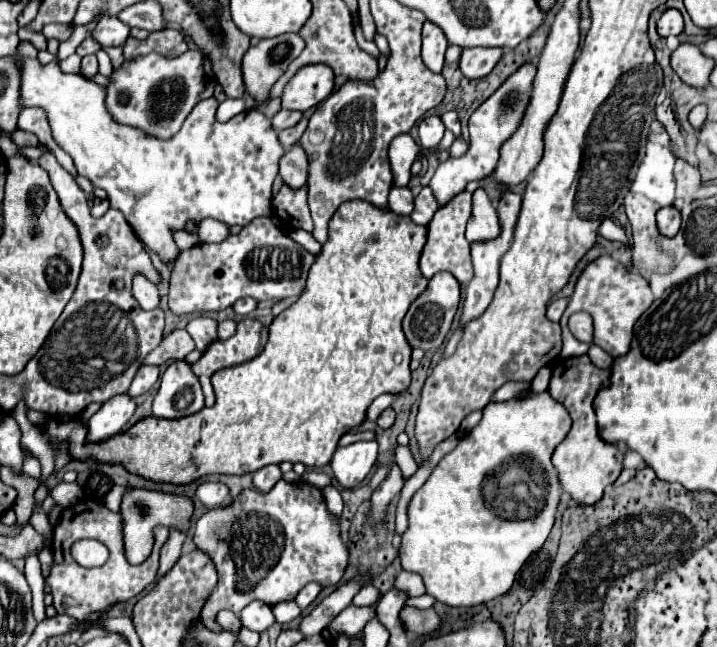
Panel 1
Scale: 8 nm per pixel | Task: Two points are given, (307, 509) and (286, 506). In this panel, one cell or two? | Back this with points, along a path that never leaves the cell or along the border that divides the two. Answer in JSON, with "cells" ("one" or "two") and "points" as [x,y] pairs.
{"cells":"one","points":[[297,509]]}

